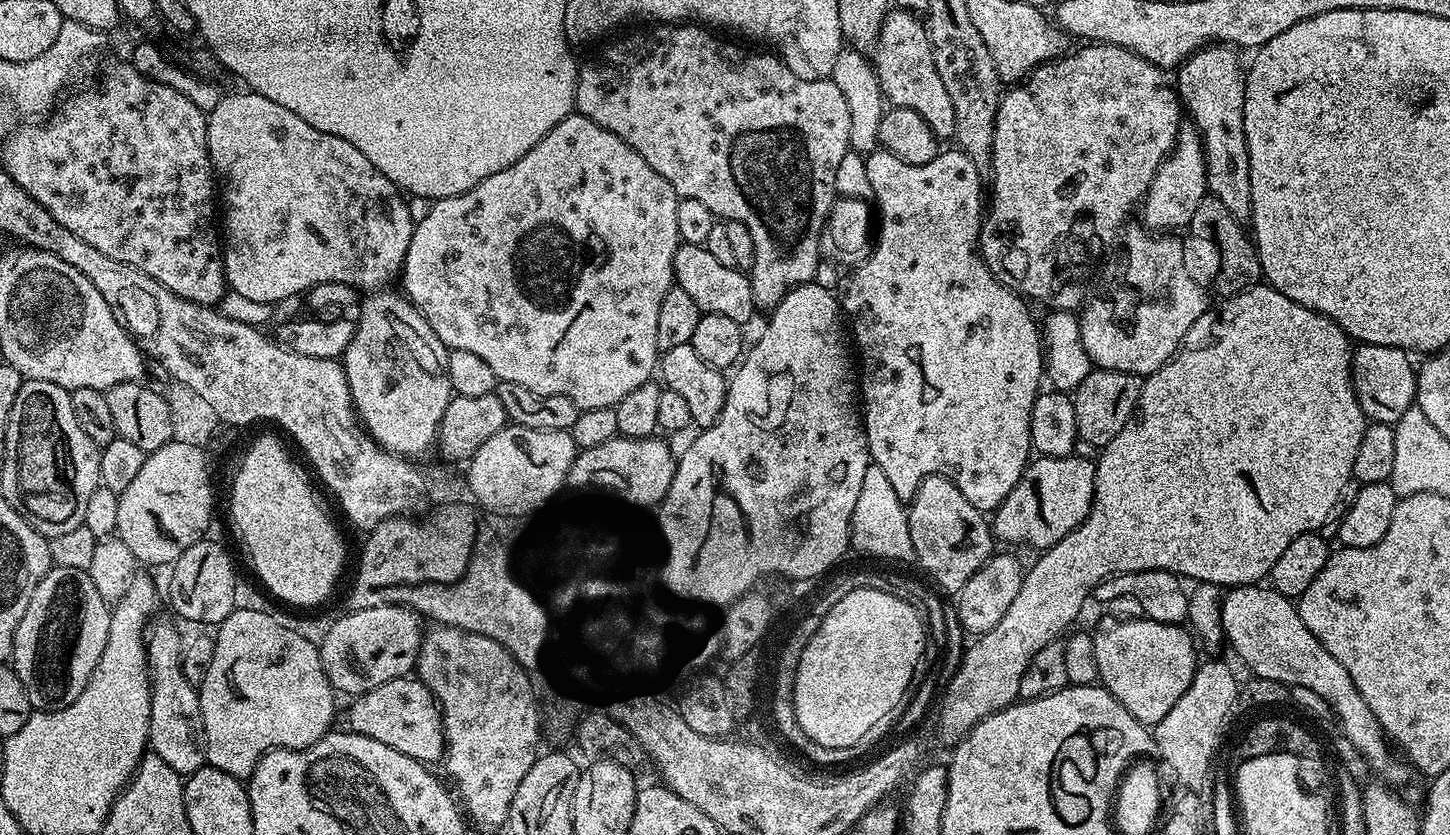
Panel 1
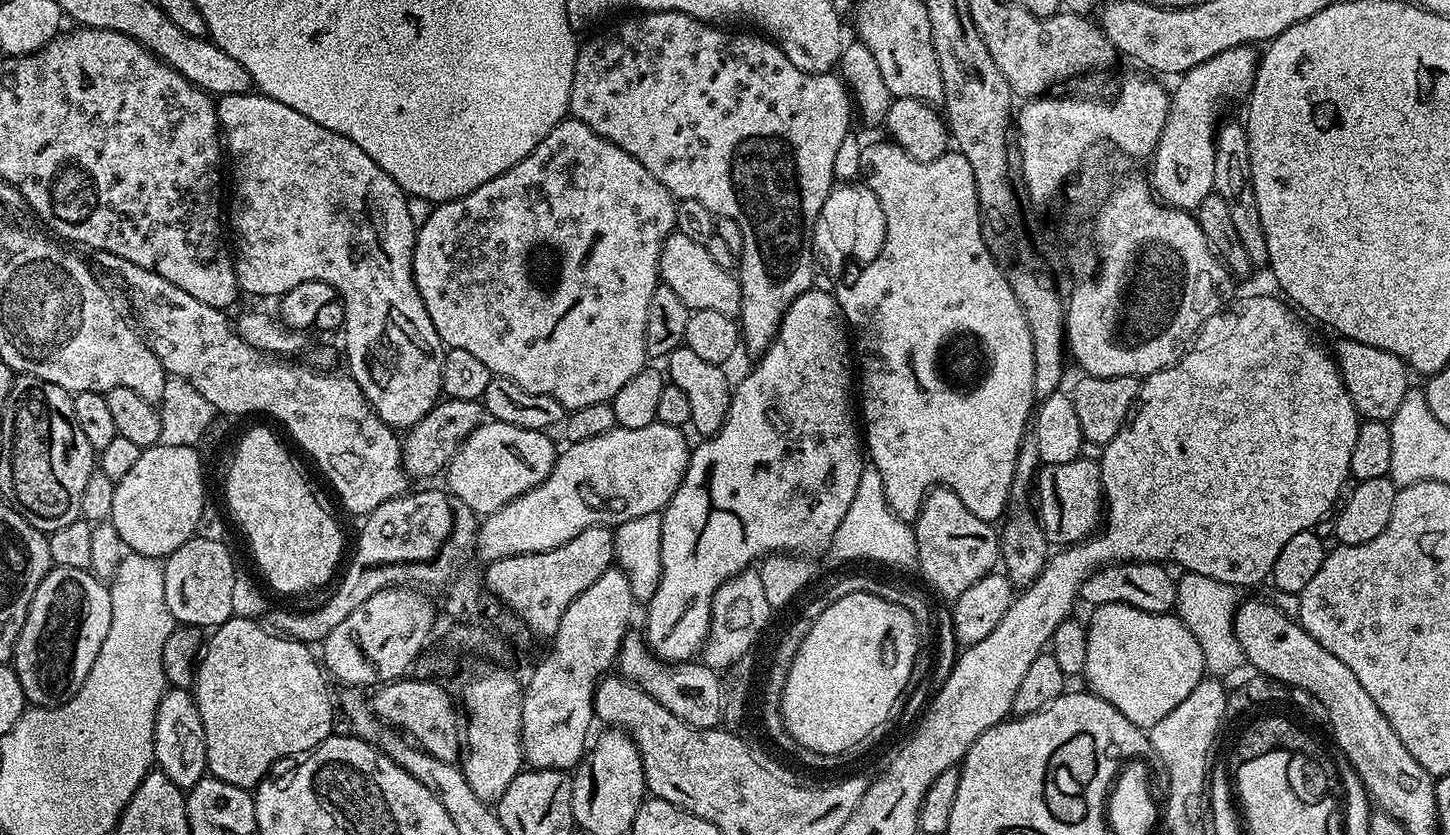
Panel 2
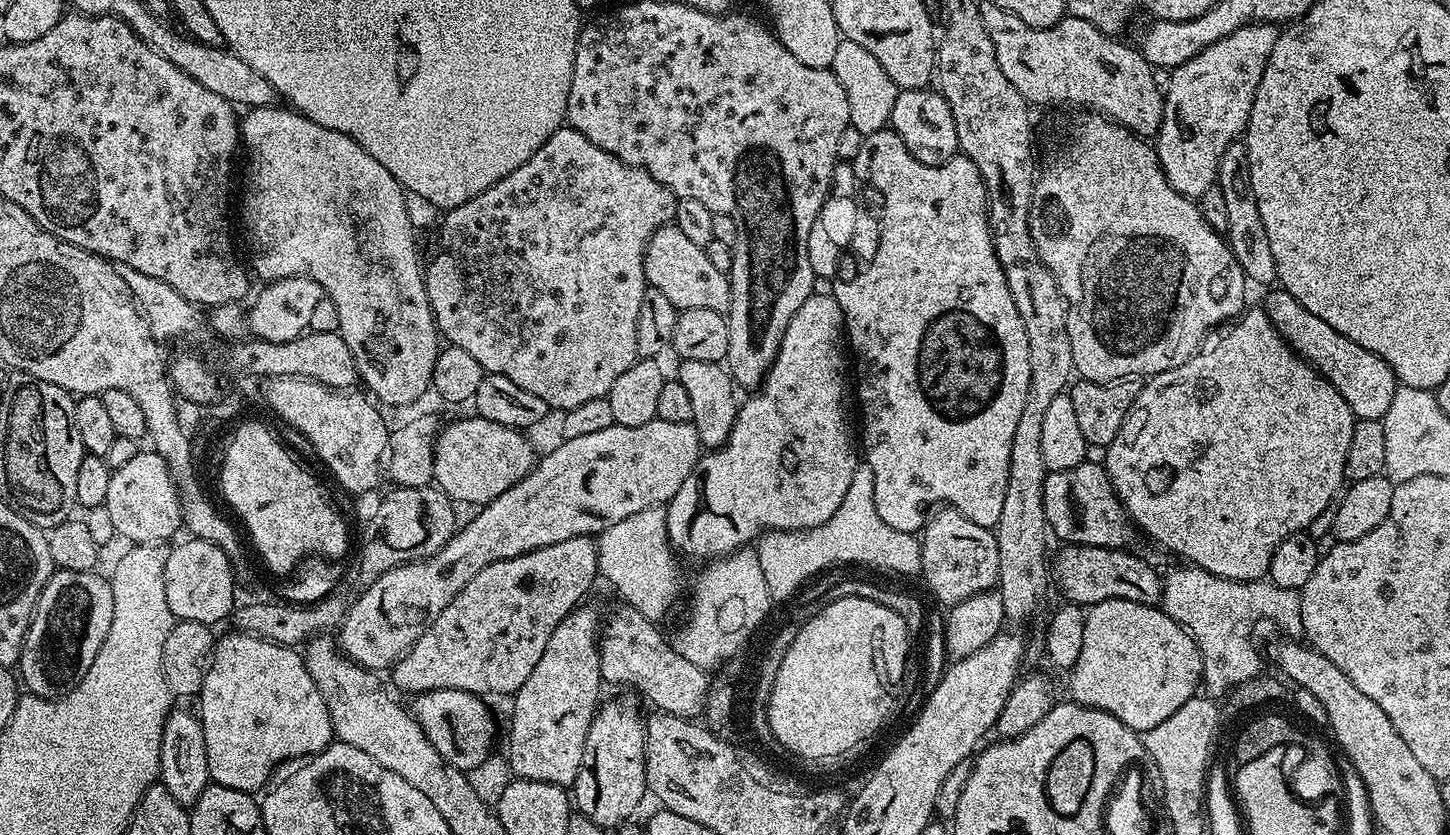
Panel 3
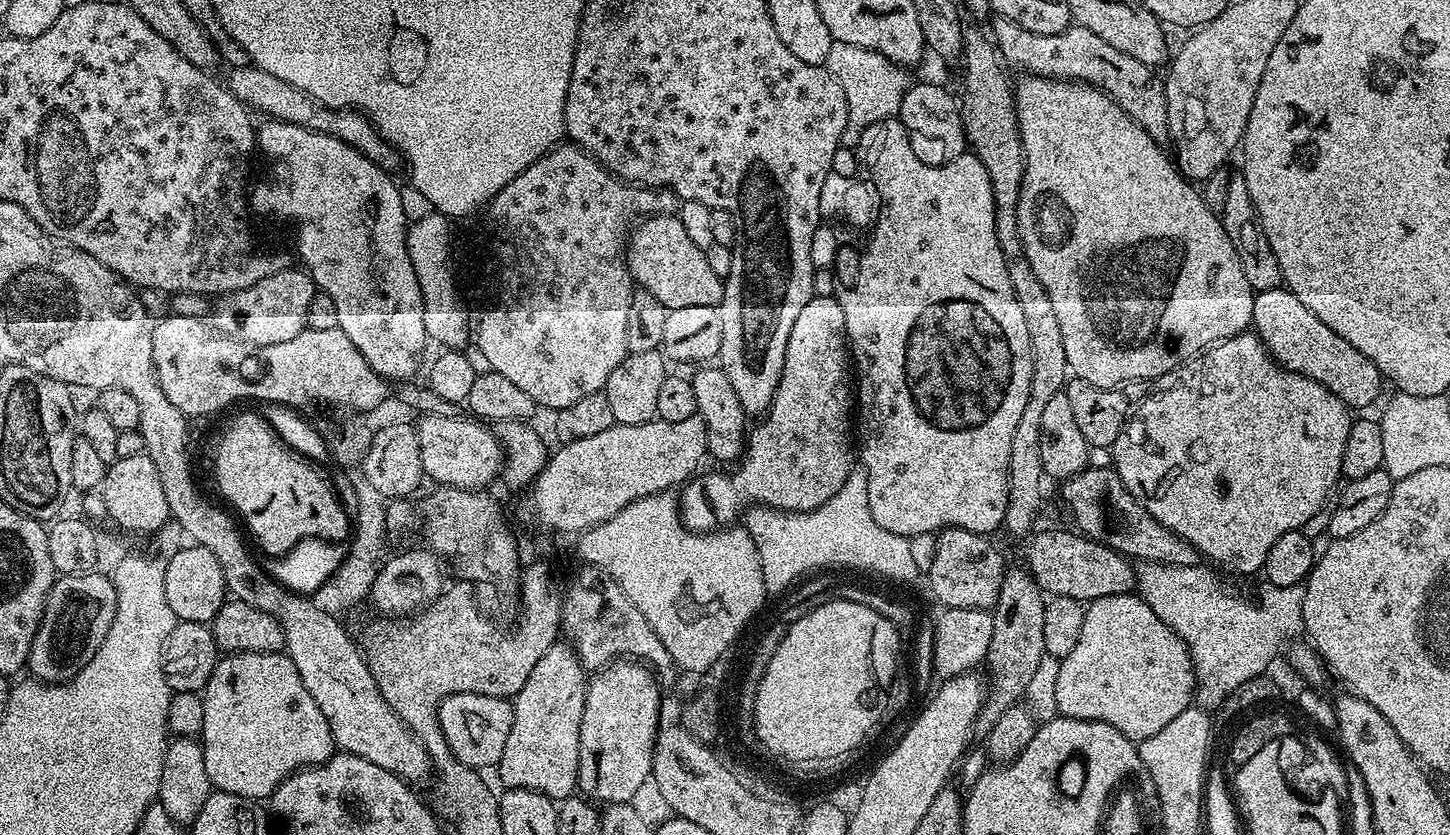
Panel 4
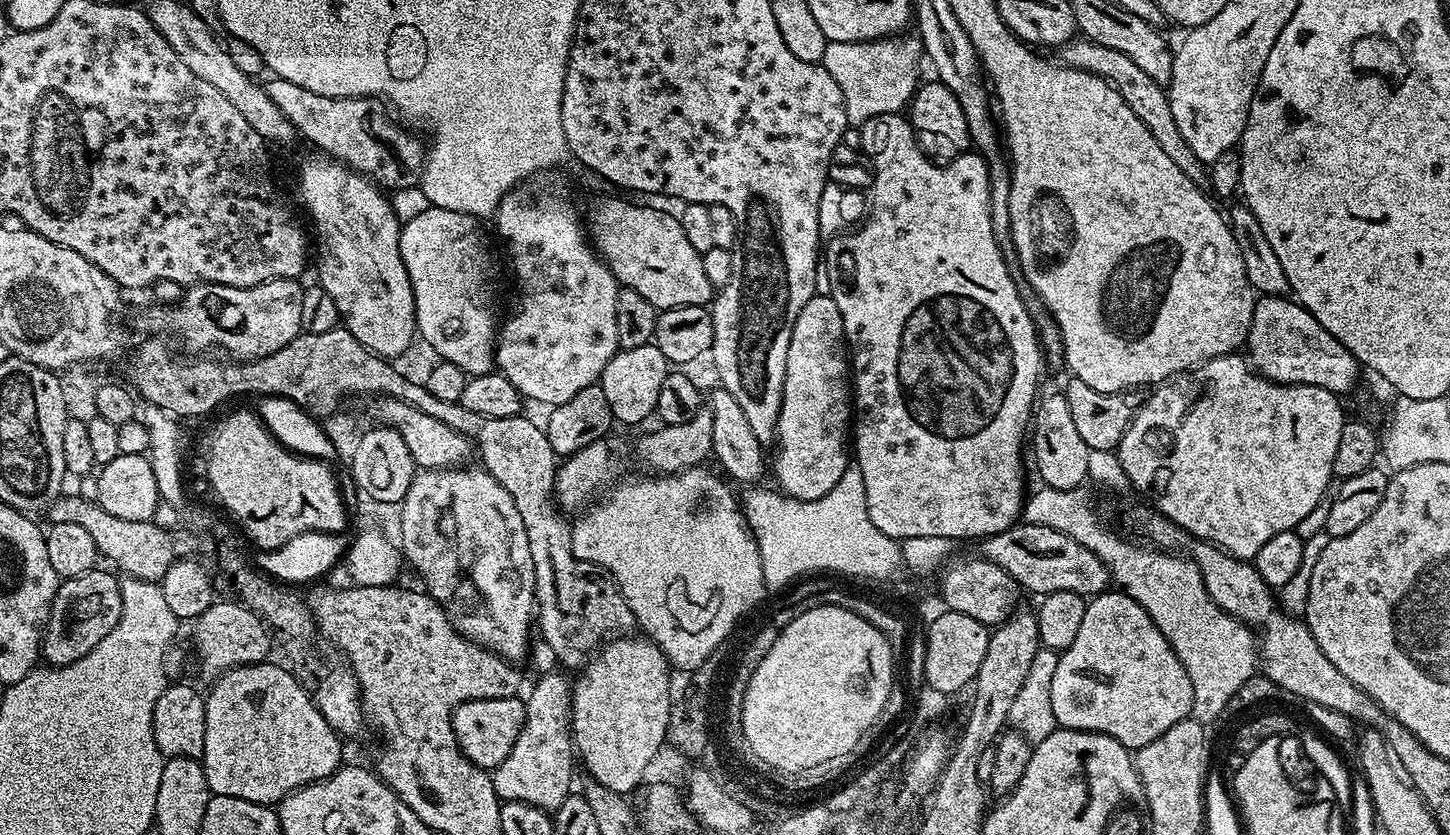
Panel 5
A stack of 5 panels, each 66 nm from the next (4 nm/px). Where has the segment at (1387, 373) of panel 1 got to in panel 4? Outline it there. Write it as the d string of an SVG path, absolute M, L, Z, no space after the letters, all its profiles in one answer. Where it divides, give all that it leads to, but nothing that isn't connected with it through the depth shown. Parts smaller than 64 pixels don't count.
M1281 286L1256 293L1251 327L1283 368L1326 386L1349 409L1368 408L1379 398L1382 377L1378 366L1362 350L1350 346L1346 338L1334 334L1322 318L1306 310L1290 289Z

